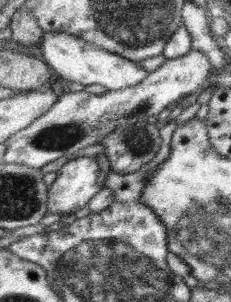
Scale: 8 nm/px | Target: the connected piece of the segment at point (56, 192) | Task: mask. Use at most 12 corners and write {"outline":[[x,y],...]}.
{"outline":[[96,157],[67,162],[49,186],[48,212],[84,208],[104,187]]}

